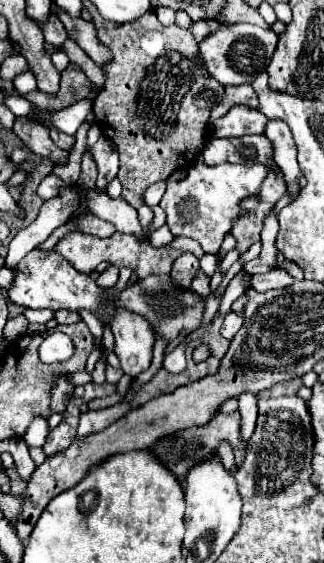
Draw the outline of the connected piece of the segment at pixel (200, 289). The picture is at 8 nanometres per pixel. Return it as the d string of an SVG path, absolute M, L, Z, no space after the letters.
M202 270L196 272L194 280L192 280L192 288L202 296L202 298L210 298L216 294L216 290L210 288L210 276L206 276Z

